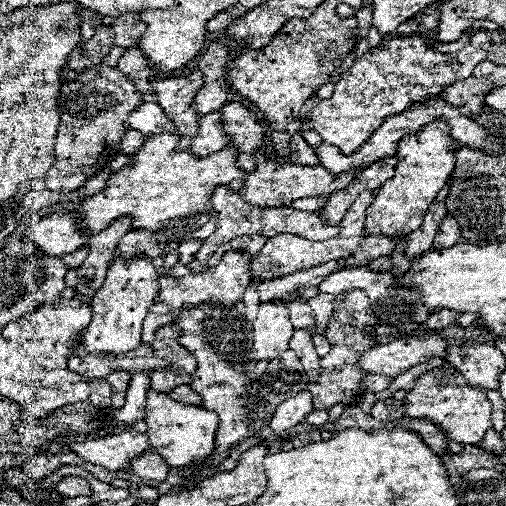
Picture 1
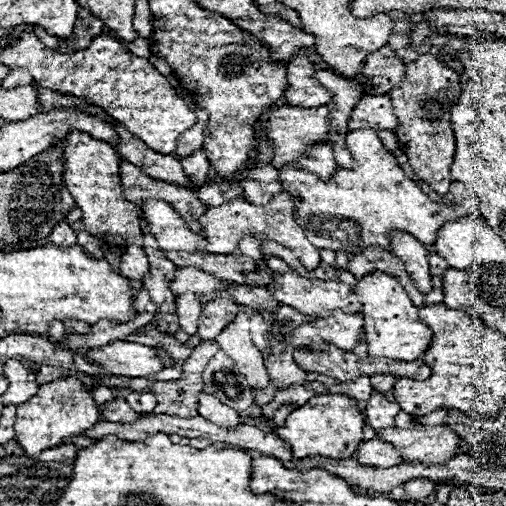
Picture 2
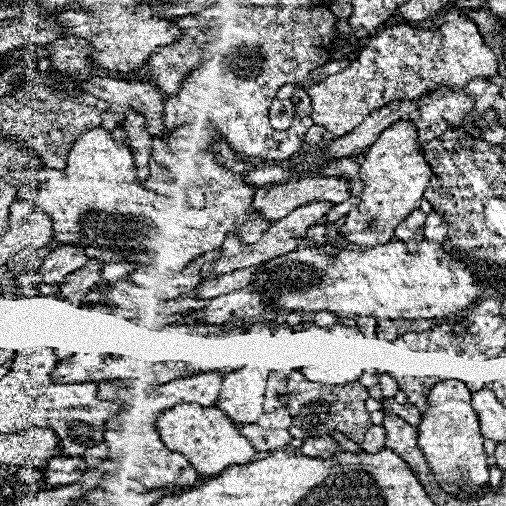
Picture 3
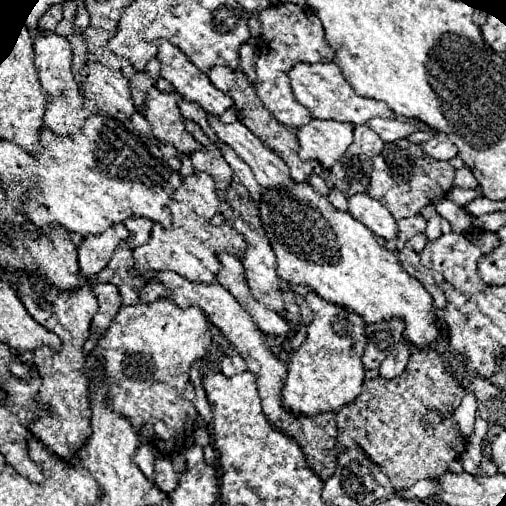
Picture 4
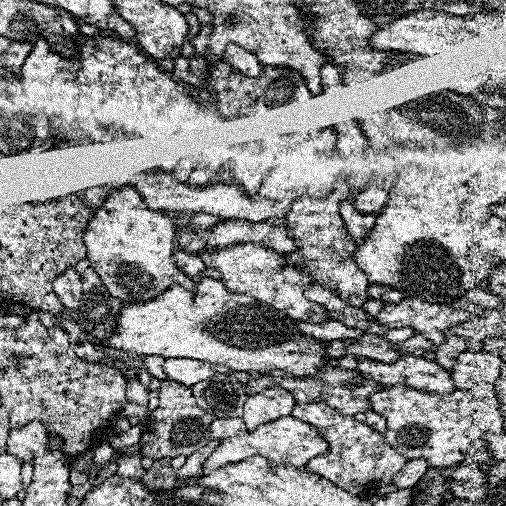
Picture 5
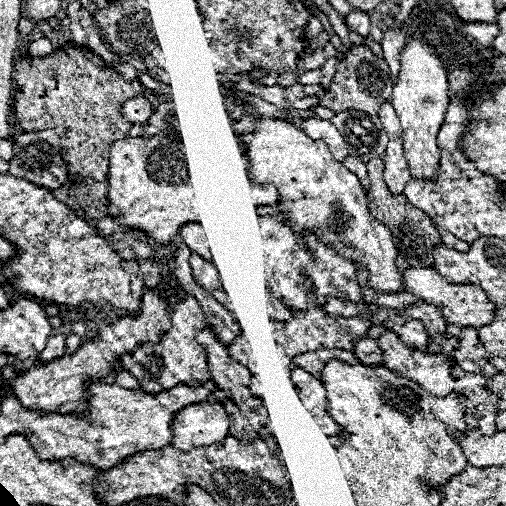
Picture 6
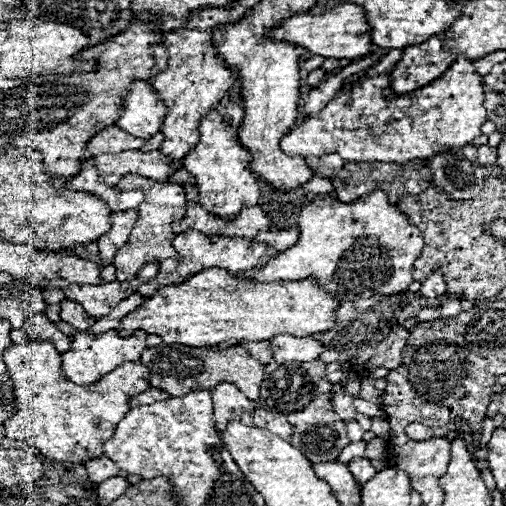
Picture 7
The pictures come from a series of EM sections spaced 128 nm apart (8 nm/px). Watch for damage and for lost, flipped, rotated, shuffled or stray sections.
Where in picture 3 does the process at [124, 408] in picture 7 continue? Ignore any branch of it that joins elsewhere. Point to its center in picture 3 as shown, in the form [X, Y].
[27, 400]

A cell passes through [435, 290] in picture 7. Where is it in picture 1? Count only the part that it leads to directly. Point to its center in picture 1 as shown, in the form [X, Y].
[449, 232]

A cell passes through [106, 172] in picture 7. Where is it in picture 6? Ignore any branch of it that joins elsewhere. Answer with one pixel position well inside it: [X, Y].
[234, 376]

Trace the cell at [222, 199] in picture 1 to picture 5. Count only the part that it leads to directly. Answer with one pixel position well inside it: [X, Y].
[323, 246]

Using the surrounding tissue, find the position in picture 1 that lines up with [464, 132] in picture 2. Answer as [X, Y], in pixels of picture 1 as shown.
[41, 132]

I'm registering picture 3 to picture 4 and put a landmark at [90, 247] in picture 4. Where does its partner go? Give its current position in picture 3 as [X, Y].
[123, 146]

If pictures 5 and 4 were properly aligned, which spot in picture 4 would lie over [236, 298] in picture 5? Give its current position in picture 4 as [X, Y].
[278, 243]

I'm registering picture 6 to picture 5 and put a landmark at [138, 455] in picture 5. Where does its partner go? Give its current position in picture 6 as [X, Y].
[346, 38]

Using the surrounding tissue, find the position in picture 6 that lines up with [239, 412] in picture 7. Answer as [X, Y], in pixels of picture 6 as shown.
[403, 151]

